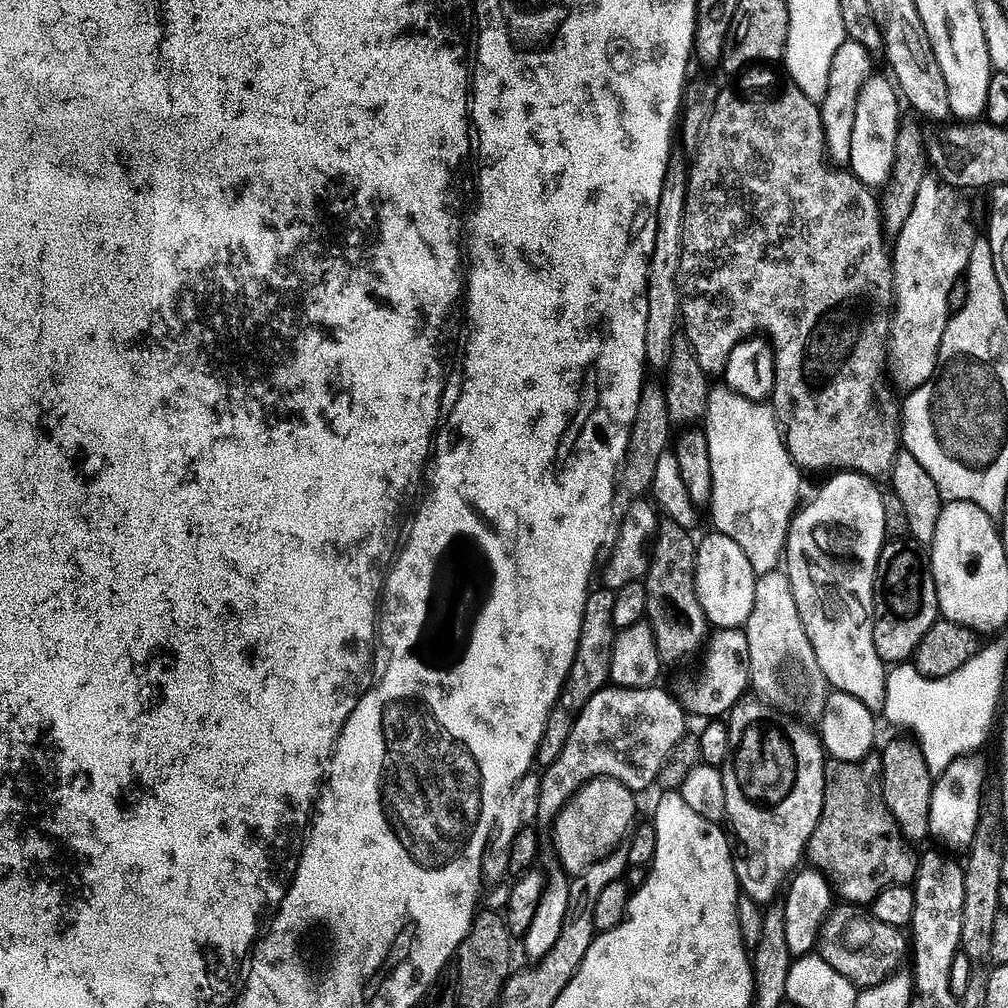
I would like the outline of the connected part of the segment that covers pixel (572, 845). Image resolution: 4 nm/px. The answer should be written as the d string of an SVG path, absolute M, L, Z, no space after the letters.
M592 780L574 794L574 798L557 814L556 852L560 855L559 864L569 877L581 876L594 862L605 860L621 847L624 839L637 827L637 793L617 780Z

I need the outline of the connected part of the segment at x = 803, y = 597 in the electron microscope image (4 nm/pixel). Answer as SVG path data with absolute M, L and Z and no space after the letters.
M840 470L835 474L829 475L828 478L829 480L821 486L820 493L808 505L805 503L793 516L792 523L788 525L786 571L790 578L790 585L793 587L794 599L798 606L798 613L801 615L802 624L804 624L806 634L809 635L810 643L814 648L818 666L822 668L822 674L825 675L829 685L837 692L845 692L854 698L858 698L858 702L862 702L873 714L880 714L883 713L884 703L886 702L889 669L886 667L883 658L878 654L878 646L874 646L874 618L872 616L876 612L876 571L878 570L878 562L880 561L884 545L889 539L888 531L886 530L888 504L886 499L884 500L883 494L876 489L879 488L877 481L870 479L869 476L862 475L860 472Z

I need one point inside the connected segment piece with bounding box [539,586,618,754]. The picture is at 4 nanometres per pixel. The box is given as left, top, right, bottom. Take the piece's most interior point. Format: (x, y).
(590, 674)

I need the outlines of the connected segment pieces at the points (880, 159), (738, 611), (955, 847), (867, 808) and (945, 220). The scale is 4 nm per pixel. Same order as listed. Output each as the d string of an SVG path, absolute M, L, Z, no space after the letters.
M873 75L861 88L857 100L853 144L850 146L850 171L860 181L873 190L880 190L892 179L892 171L896 162L898 134L902 127L900 120L901 97L898 88L887 75Z
M711 531L697 543L695 589L708 623L715 629L745 627L754 609L757 575L742 548L729 535Z
M981 755L963 756L951 763L934 783L929 814L929 835L949 846L956 854L969 851L972 846L979 822L984 813L984 784L986 782L986 764Z
M876 758L867 762L832 760L825 767L826 794L822 818L808 843L806 860L813 869L822 873L832 885L835 895L849 905L870 906L886 890L908 886L916 879L918 856L911 852L909 841L901 833L894 814L887 808L883 797L883 770Z
M925 176L922 186L918 186L914 210L899 229L900 237L891 253L896 317L890 320L888 356L893 382L908 394L927 384L938 371L942 338L950 319L948 307L952 304L952 291L965 275L969 241L973 239L972 212L967 202L951 183L943 184L934 176Z

